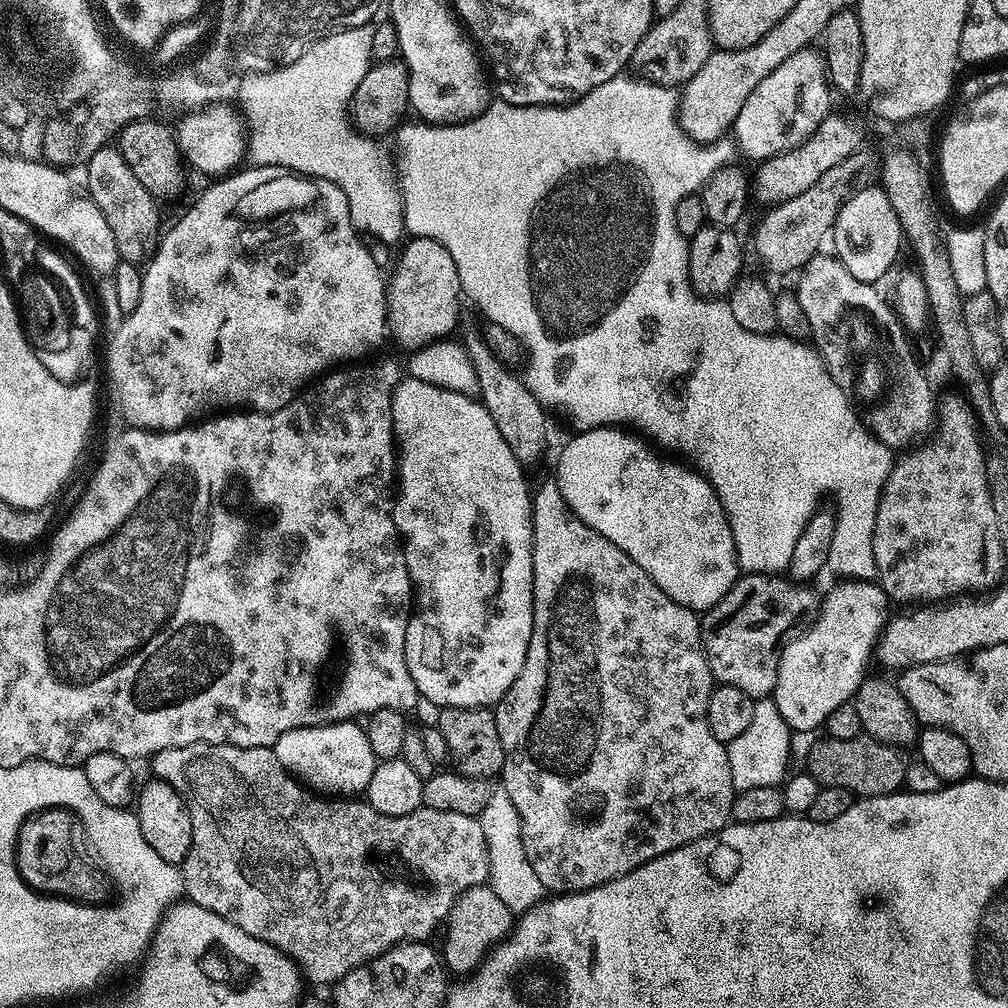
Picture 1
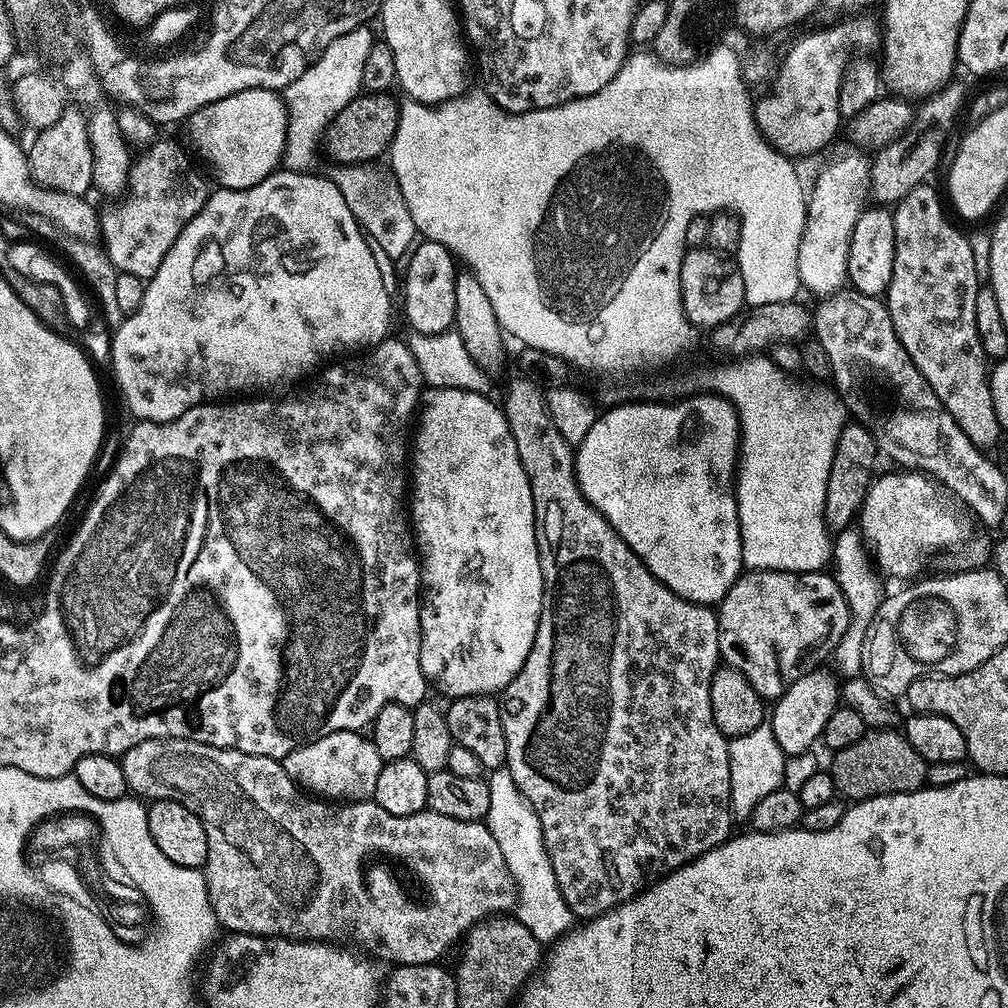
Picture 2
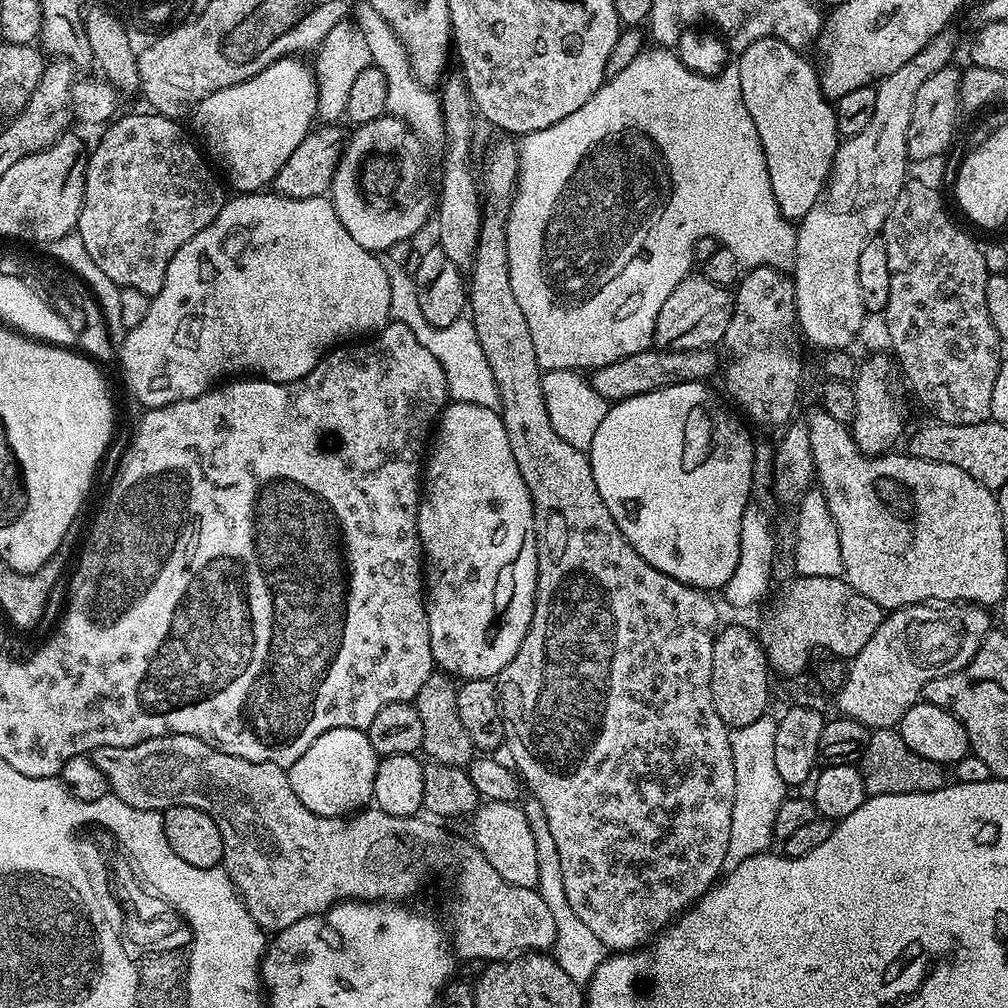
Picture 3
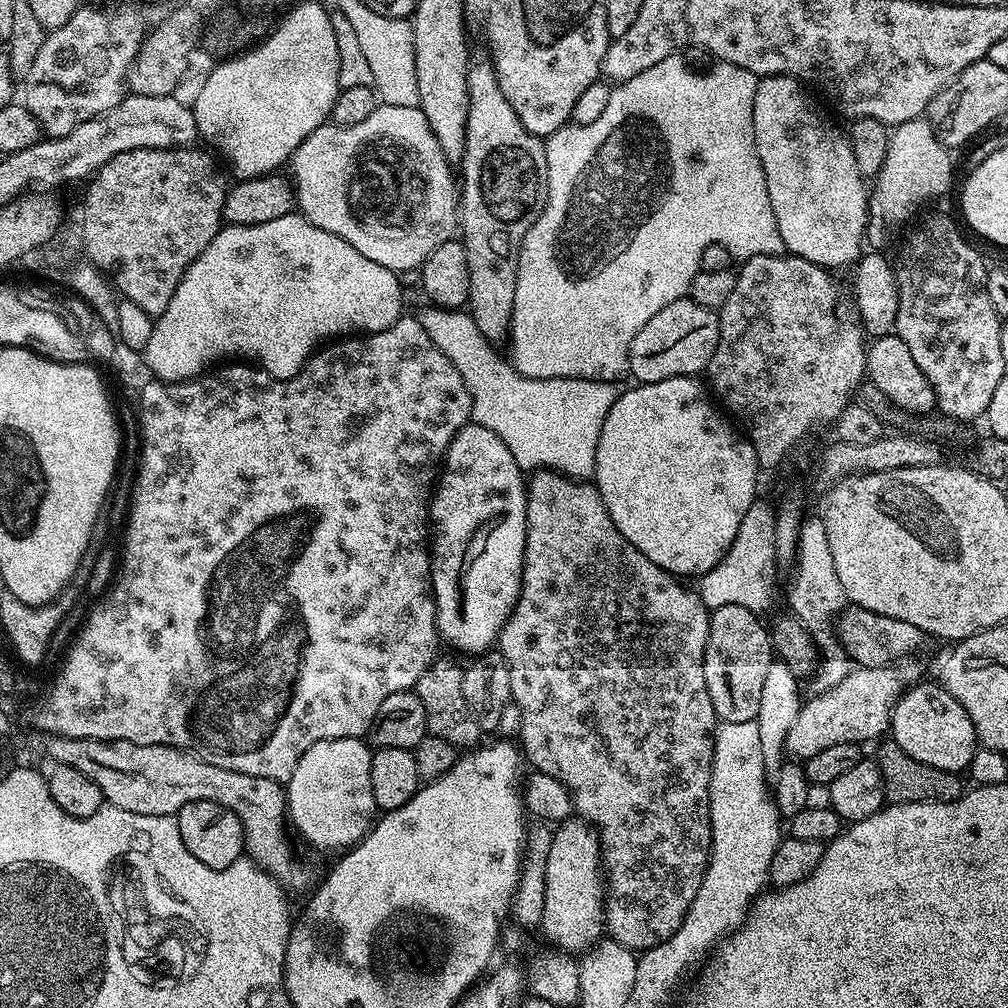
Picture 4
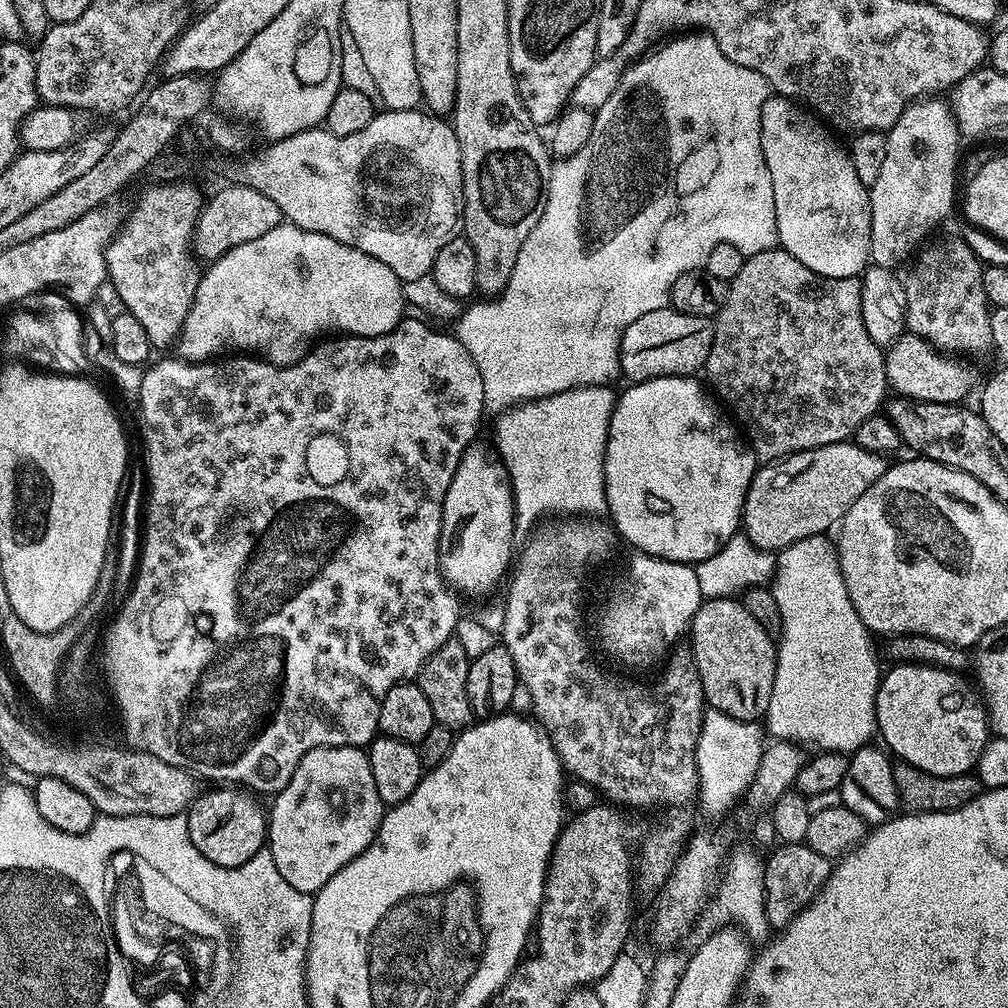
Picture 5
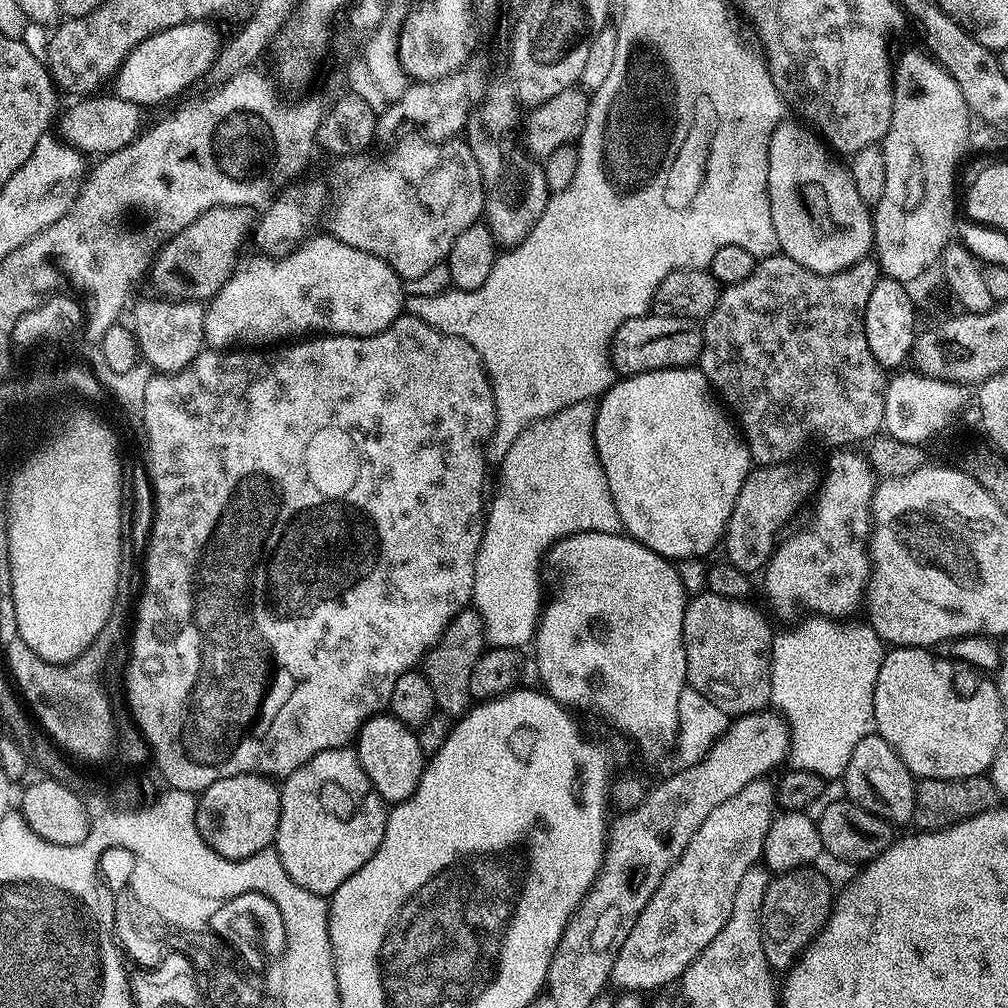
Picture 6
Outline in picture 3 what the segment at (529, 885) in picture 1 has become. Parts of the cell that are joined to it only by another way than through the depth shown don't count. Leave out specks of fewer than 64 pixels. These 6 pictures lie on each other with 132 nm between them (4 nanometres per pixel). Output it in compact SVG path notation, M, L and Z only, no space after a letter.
M531 798L525 799L522 804L526 821L529 822L530 831L534 836L535 849L538 854L538 880L536 888L539 891L542 902L550 906L550 914L554 914L554 926L556 927L555 942L552 947L553 959L562 966L566 974L579 984L591 981L593 972L598 968L606 955L606 949L594 933L586 927L574 914L574 909L566 899L566 886L562 886L562 861L558 859L558 846L554 846L554 838L550 834L550 826L546 826L546 814L538 801Z

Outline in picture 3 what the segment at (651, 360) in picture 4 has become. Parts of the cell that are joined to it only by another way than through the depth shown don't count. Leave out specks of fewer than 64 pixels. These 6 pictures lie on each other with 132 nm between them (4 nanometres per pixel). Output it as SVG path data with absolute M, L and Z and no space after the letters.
M702 274L688 275L674 286L674 290L670 290L670 298L666 298L662 310L658 310L655 347L666 352L715 349L724 339L726 326L730 326L733 299L733 293L725 285L710 282Z

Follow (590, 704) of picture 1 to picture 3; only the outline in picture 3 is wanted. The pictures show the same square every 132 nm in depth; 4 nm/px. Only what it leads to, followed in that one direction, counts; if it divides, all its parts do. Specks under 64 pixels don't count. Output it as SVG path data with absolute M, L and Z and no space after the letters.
M500 139L504 140L498 141L497 144L489 150L488 157L484 160L484 176L482 172L482 211L484 217L482 218L482 228L480 230L480 237L478 238L478 250L476 251L476 257L470 269L472 280L470 276L466 284L466 304L470 309L472 325L478 334L478 343L482 346L482 354L486 354L486 362L490 362L490 370L494 370L494 378L498 386L498 394L500 395L499 411L503 415L506 434L510 438L510 451L513 452L514 462L518 462L518 470L522 473L522 478L530 490L532 509L534 510L534 518L536 519L536 549L538 550L536 605L534 606L534 614L530 622L530 630L526 630L526 638L522 638L522 646L518 646L518 654L514 654L514 658L510 658L510 662L501 670L498 677L500 713L504 716L504 739L506 741L506 749L508 748L509 754L512 755L513 761L511 760L511 763L514 765L519 779L523 782L527 791L528 788L532 791L529 792L531 799L538 801L546 814L546 826L550 826L550 834L554 838L554 846L558 846L558 859L562 861L562 886L566 886L566 899L570 902L572 909L574 909L574 914L578 914L579 920L604 944L605 949L611 950L613 953L631 952L632 949L641 947L649 943L653 938L659 936L681 912L692 907L713 884L719 881L728 864L730 818L734 814L734 754L732 753L730 729L727 724L722 722L722 718L718 718L718 710L714 710L714 698L710 694L710 666L714 658L714 642L716 641L716 633L718 631L718 623L716 624L716 604L708 597L711 595L709 595L707 591L692 588L688 584L678 582L674 578L670 578L670 574L662 574L662 570L650 566L650 562L646 562L646 558L642 558L642 554L638 554L638 550L634 550L634 546L630 546L630 542L624 537L622 530L618 530L618 522L614 522L610 510L606 510L606 502L602 502L602 494L598 494L598 486L594 482L594 474L592 473L592 462L589 460L587 452L570 446L570 442L566 442L566 438L562 438L558 434L558 430L554 430L554 426L550 422L550 414L546 410L546 398L542 394L542 382L540 381L542 369L540 363L538 363L538 354L534 354L534 342L530 338L530 326L526 326L526 314L522 314L522 306L518 306L518 298L514 298L514 286L510 286L506 226L508 225L508 212L512 209L512 198L516 195L516 182L520 174L520 150L511 139Z

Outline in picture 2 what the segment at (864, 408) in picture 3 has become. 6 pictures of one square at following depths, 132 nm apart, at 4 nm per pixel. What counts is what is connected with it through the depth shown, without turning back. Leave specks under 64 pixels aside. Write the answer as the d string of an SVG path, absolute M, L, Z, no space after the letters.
M859 422L845 423L844 429L838 434L838 442L834 450L834 462L830 466L830 478L826 486L826 506L824 507L824 521L833 533L839 534L849 527L848 524L857 519L859 510L864 504L864 499L868 493L868 487L872 484L874 477L877 475L876 456L878 449L876 439L872 437L872 431L864 427Z

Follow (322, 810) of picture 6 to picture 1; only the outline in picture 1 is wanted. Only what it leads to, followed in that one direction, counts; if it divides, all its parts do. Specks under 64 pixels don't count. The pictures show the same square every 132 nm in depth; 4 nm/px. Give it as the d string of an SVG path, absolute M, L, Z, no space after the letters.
M345 722L343 724L319 724L313 728L299 728L298 730L288 730L286 734L282 734L278 738L278 742L271 747L272 753L278 758L278 762L282 762L282 766L288 771L289 776L295 776L305 788L316 794L323 794L328 798L356 798L367 789L370 778L374 774L378 763L374 750L370 750L370 742L366 738L363 727L356 722Z

